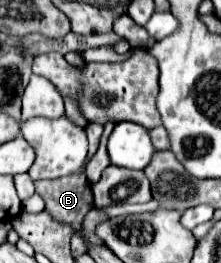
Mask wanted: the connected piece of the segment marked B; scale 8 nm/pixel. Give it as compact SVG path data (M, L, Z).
M84 173L68 175L64 179L38 181L36 193L44 199L44 211L62 225L70 225L78 235L82 231L84 215L94 207L92 187Z

